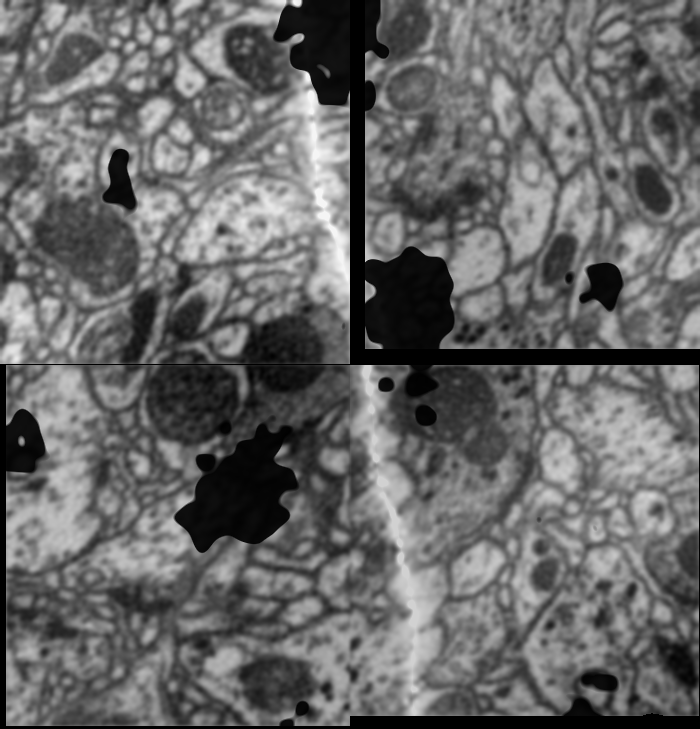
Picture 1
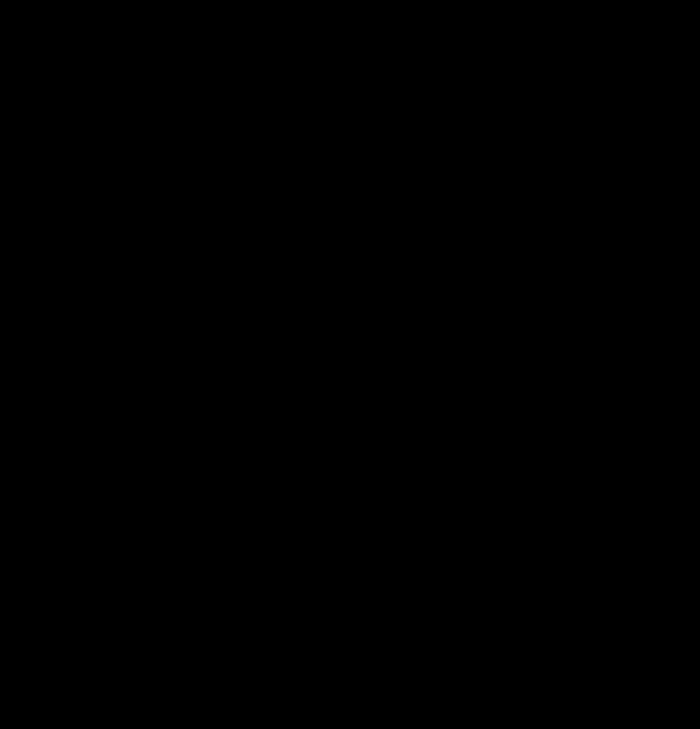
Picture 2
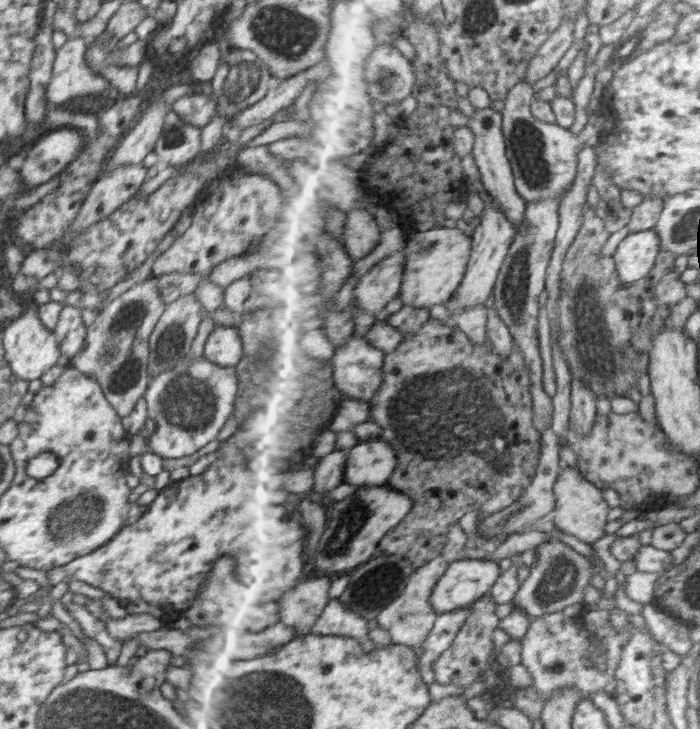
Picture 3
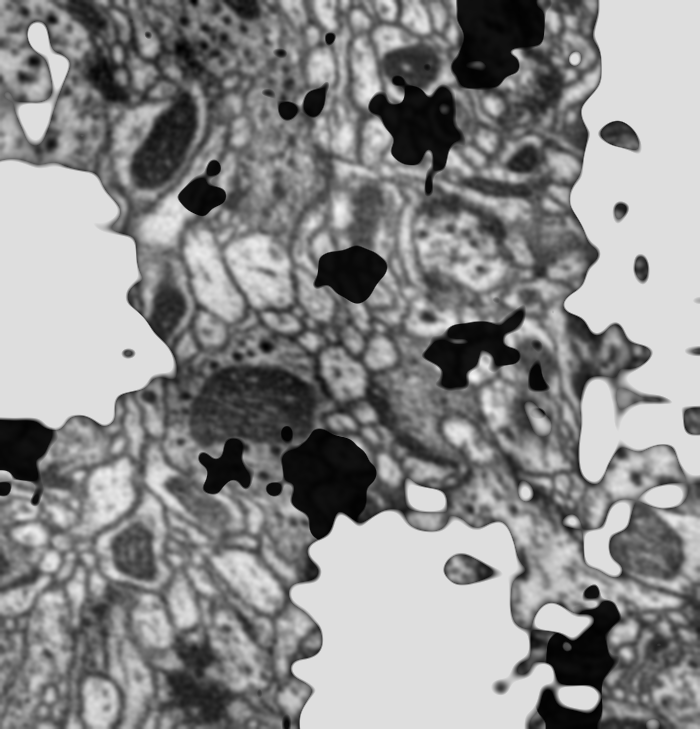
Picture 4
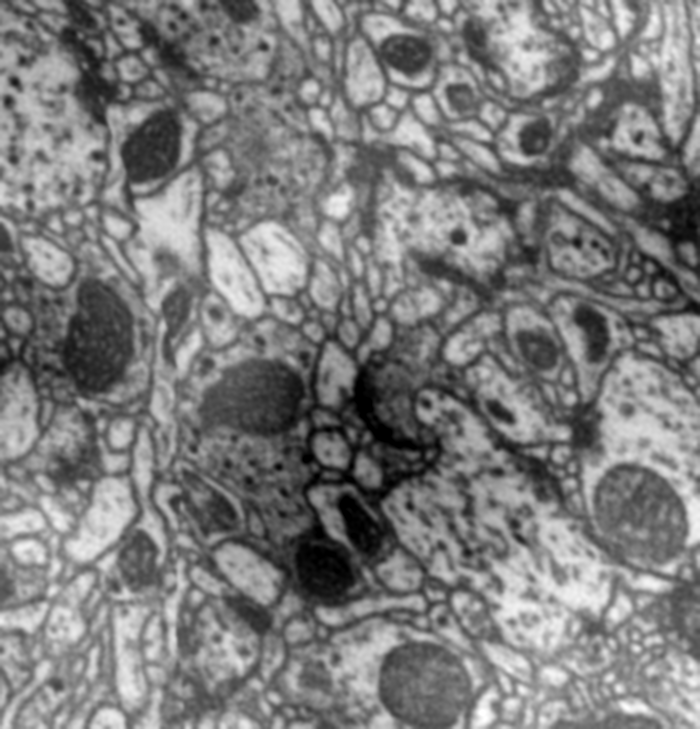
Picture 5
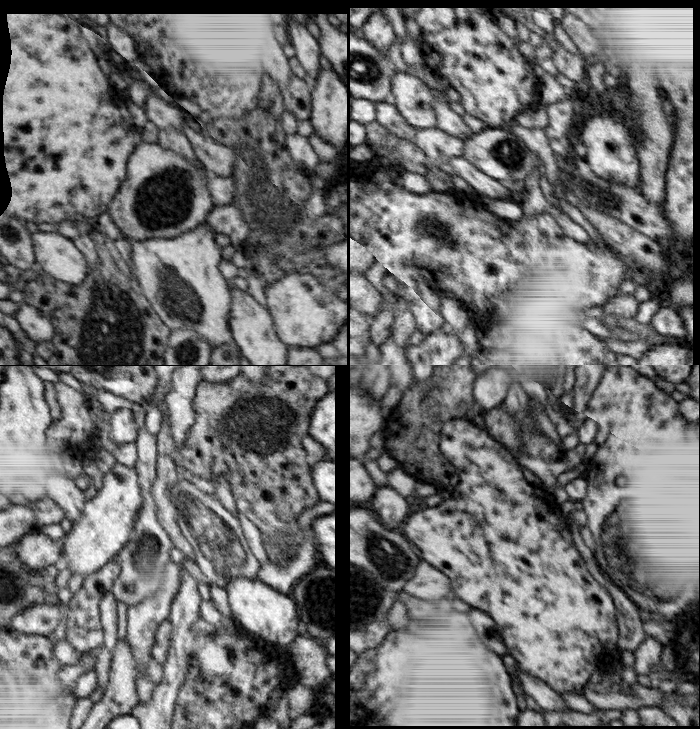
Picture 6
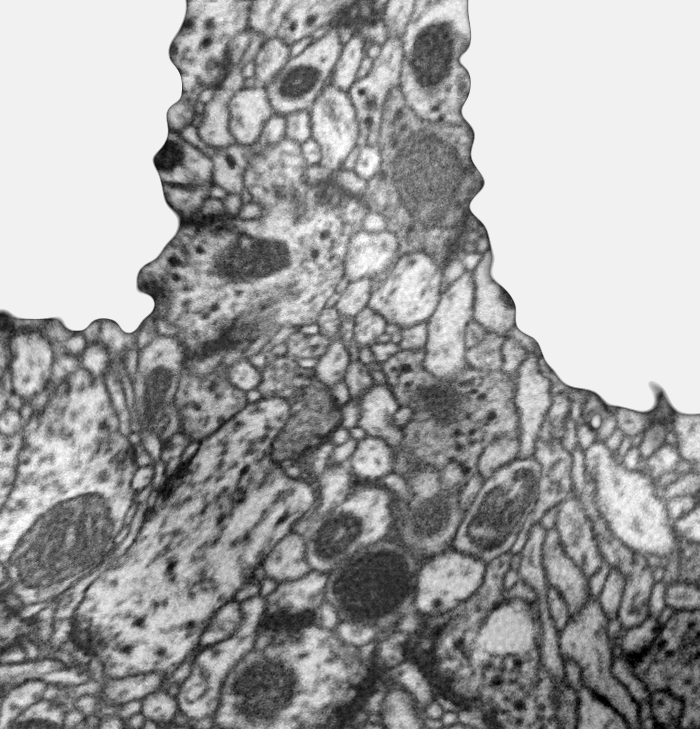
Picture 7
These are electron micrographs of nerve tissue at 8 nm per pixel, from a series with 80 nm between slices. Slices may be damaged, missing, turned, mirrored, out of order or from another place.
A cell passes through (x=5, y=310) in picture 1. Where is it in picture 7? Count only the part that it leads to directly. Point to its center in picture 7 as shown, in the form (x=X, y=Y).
(x=30, y=362)

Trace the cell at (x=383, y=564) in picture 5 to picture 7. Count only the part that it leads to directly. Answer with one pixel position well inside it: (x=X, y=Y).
(x=283, y=563)

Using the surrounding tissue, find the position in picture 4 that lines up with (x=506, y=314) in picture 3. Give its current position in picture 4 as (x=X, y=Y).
(x=177, y=314)

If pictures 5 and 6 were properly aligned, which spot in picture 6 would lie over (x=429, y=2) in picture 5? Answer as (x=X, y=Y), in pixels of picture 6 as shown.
(x=388, y=17)

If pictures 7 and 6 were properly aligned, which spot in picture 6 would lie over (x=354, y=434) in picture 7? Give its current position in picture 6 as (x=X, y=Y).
(x=371, y=461)

